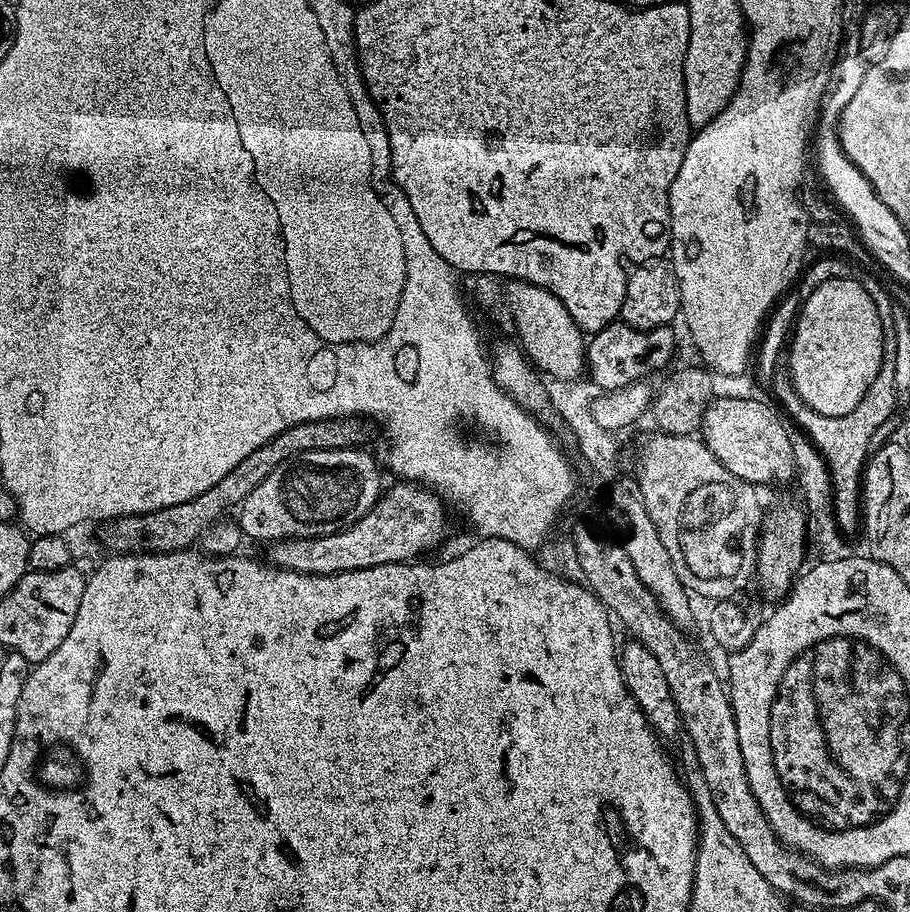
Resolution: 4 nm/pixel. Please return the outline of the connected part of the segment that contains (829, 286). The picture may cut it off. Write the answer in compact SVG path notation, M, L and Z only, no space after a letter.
M834 276L830 282L822 282L822 286L804 300L786 356L786 368L788 364L792 371L791 387L801 402L818 410L818 414L850 414L850 410L862 402L862 394L870 390L870 382L874 382L883 361L882 322L859 279Z

